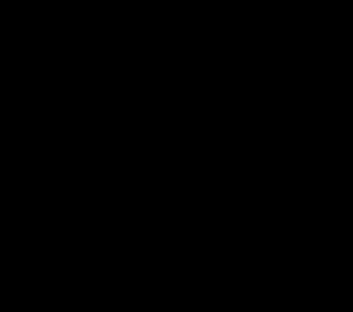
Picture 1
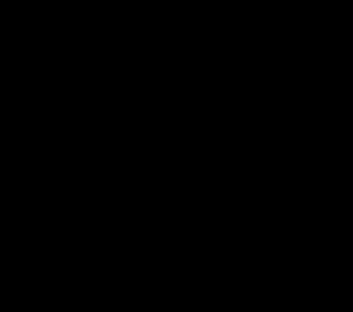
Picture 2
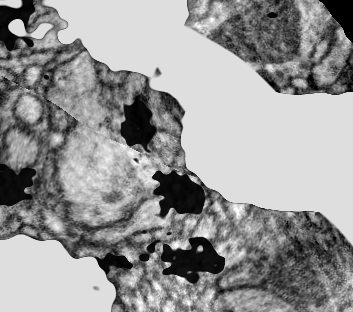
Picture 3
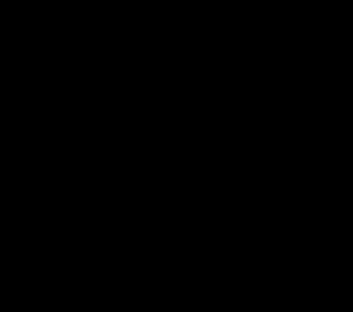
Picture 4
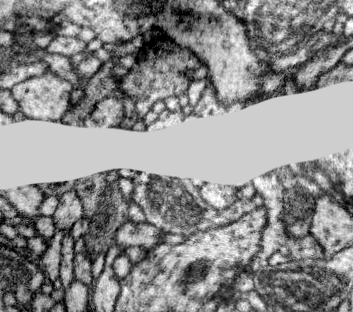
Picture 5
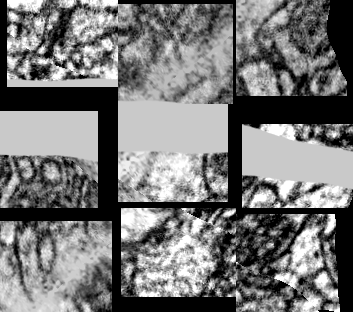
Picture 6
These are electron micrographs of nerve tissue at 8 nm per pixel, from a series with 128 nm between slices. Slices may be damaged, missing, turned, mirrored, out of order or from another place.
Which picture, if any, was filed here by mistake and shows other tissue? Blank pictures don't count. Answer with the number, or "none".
none

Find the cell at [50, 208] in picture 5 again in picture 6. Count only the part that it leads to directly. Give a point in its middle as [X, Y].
[8, 232]

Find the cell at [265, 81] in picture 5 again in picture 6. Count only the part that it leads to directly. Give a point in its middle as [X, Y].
[147, 19]

